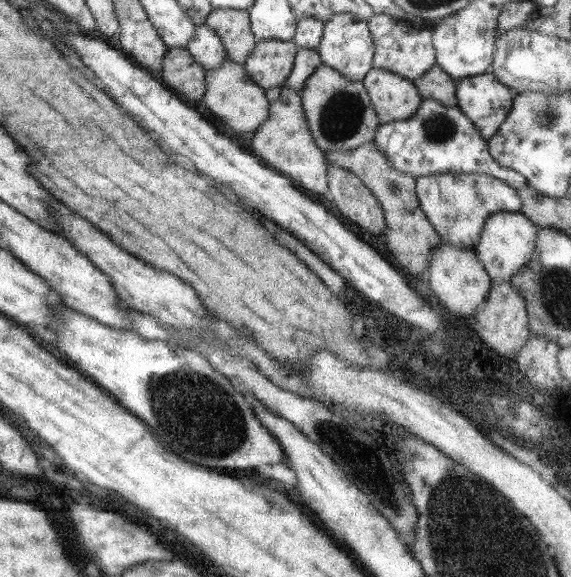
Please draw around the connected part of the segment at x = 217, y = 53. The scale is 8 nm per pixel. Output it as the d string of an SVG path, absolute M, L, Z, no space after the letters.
M204 24L195 25L195 34L187 45L187 50L206 72L217 70L217 67L221 67L227 58L225 47L219 40L219 36Z

